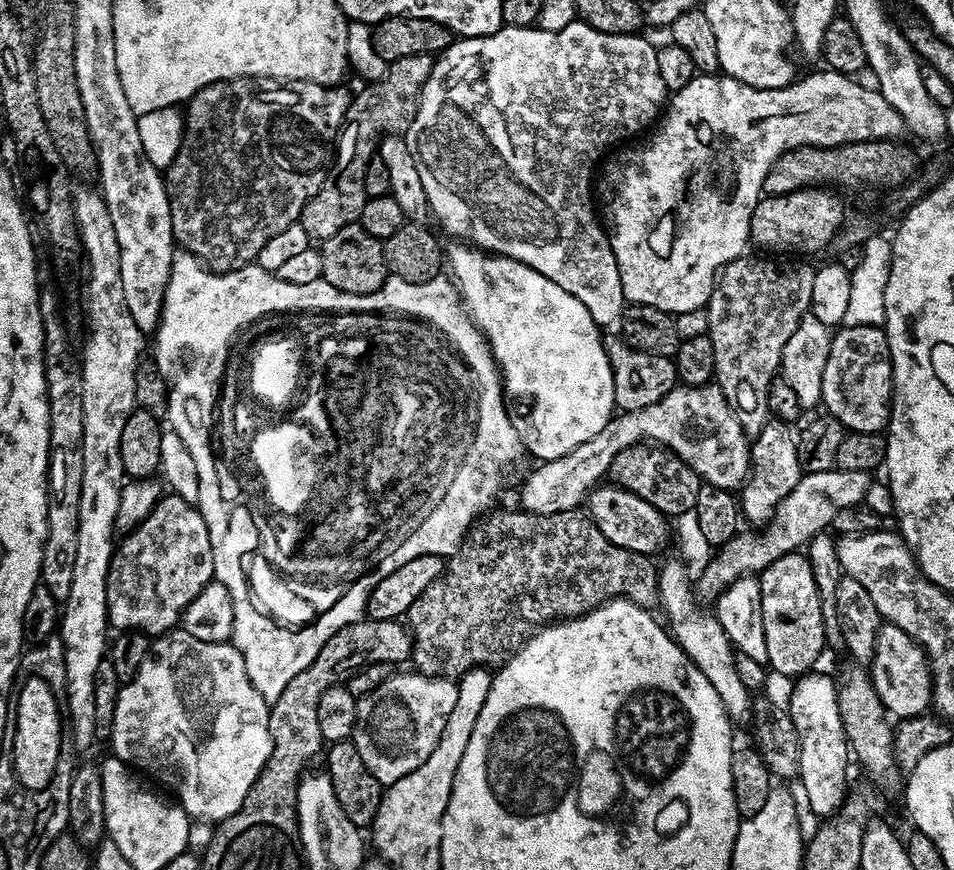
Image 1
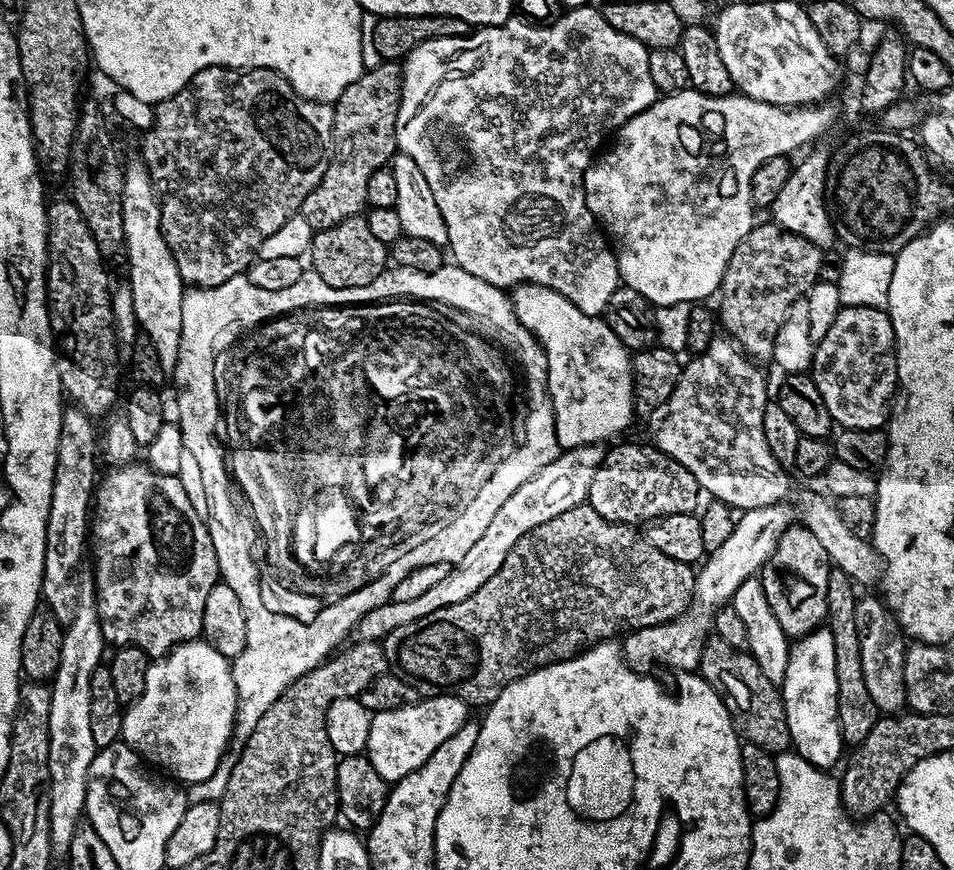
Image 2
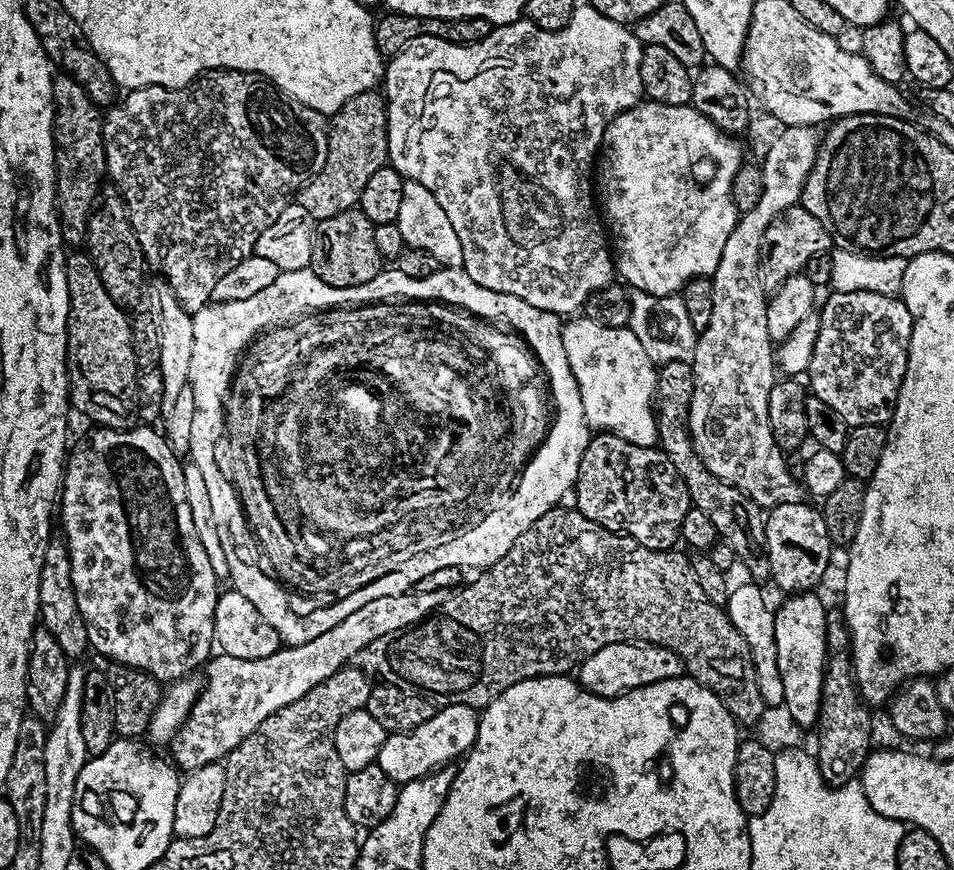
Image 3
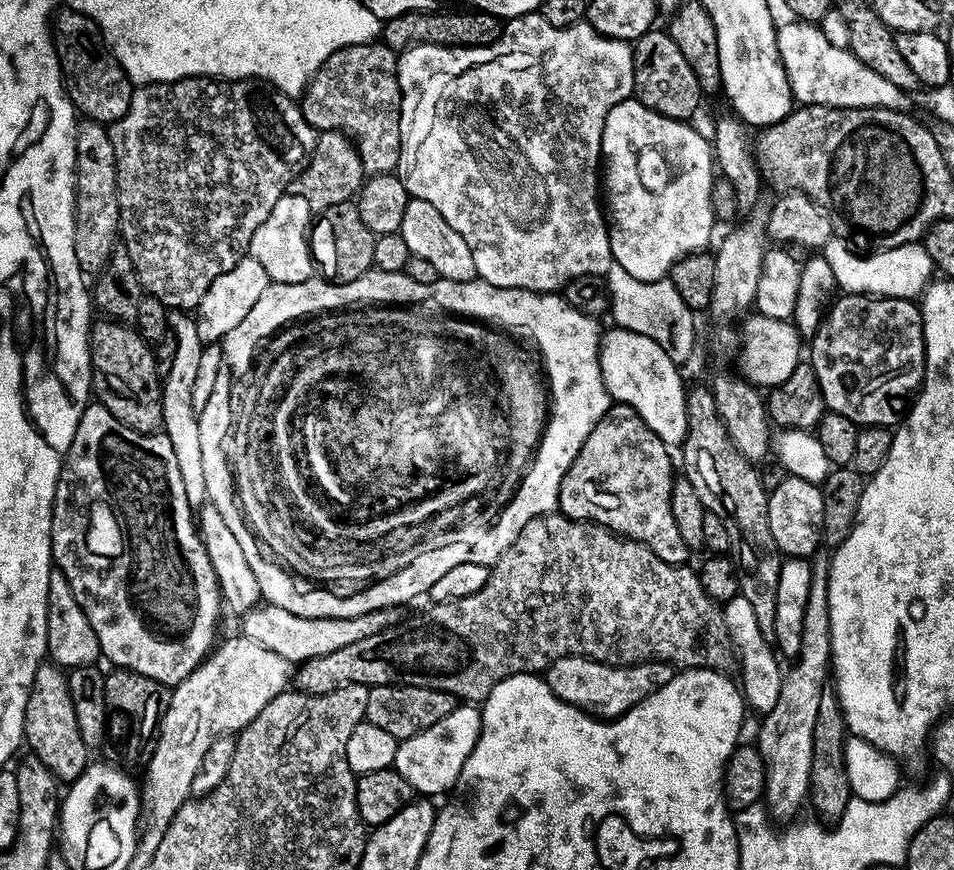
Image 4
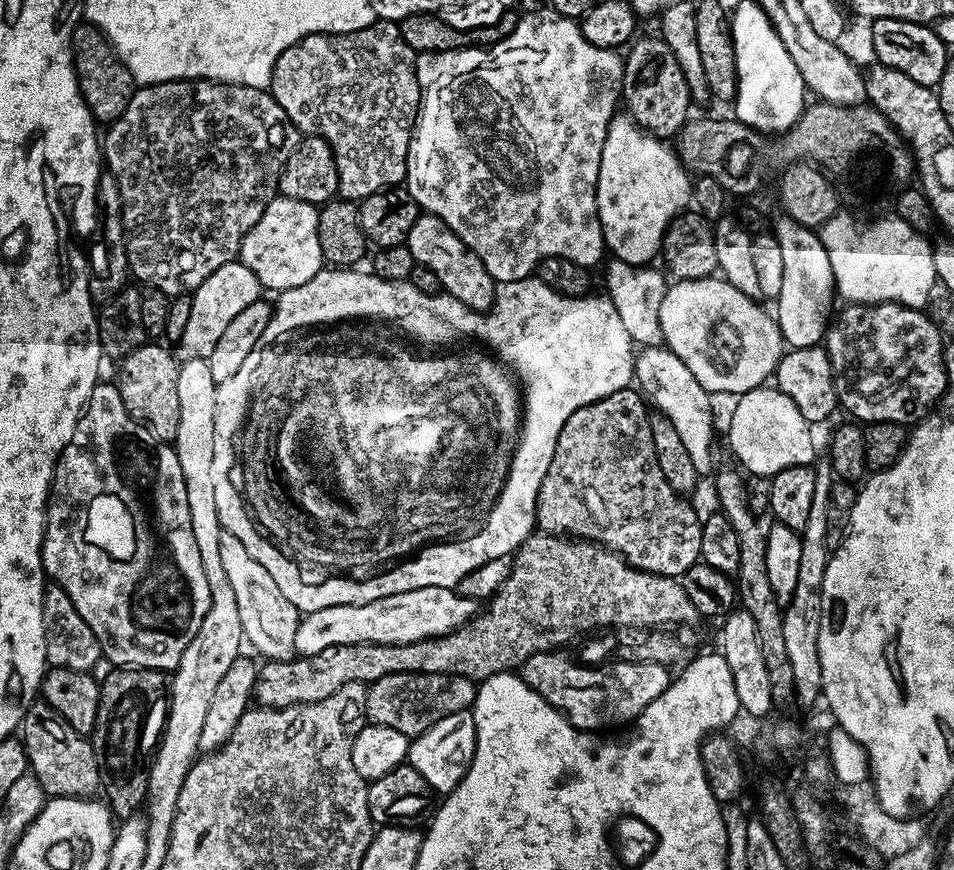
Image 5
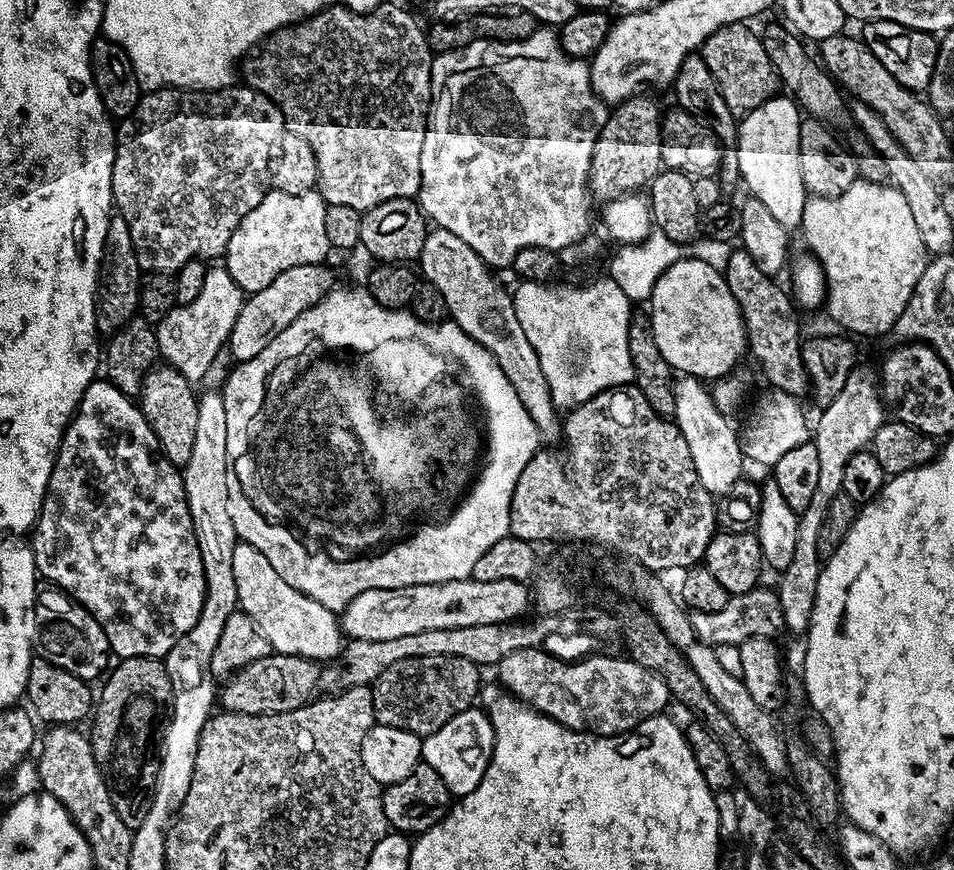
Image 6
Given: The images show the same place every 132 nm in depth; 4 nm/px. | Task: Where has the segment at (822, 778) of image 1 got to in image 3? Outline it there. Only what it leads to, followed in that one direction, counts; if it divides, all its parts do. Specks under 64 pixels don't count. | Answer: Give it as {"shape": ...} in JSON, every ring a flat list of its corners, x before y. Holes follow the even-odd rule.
{"shape":[[815,591,797,592,784,598,774,612,774,646,776,665,782,678,783,705,788,707,796,723,804,730,811,729,820,717,820,699,824,666,828,662,826,626,829,609]]}

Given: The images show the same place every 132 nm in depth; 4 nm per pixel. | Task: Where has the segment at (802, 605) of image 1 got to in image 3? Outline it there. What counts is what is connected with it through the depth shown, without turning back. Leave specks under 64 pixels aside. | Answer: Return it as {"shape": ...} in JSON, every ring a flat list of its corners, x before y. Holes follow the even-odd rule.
{"shape":[[786,502,771,509,763,523,762,548,768,551,773,582,784,594,813,591,833,563,834,545,826,530,823,511,811,508,808,502]]}

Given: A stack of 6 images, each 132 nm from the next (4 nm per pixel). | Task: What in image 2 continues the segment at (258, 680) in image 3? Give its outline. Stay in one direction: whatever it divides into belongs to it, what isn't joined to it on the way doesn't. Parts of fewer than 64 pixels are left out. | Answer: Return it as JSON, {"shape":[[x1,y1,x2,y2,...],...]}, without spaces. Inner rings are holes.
{"shape":[[583,444,577,448,561,451,554,462,550,462,542,471,534,474,534,478,522,482,522,486,518,486,518,490,514,490,514,494,510,494,510,498,502,502,498,514,494,514,482,538,478,538,478,542,474,542,474,546,466,550,466,558,452,565,450,574,447,574,442,582,430,586,426,594,410,602,391,599,388,603,380,604,374,610,370,610,357,623,354,629,355,635,358,634,360,640,380,642,391,632,398,630,398,626,410,626,410,622,426,618,426,614,434,614,434,610,442,610,446,606,454,606,454,602,470,598,474,590,486,586,486,582,490,582,490,578,498,574,502,562,506,562,506,554,514,550,518,538,542,526,542,522,550,522,550,518,558,518,558,514,566,514,566,510,587,501,590,482,594,482,594,470,598,470,604,454,605,449,600,444]]}

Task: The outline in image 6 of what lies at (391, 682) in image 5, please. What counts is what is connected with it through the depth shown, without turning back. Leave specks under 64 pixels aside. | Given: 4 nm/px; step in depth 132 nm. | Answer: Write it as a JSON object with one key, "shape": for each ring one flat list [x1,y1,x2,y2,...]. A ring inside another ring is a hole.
{"shape":[[411,656,386,666,371,685,377,724,394,726,418,737,434,734,454,714,473,707,482,688,481,665,457,656]]}

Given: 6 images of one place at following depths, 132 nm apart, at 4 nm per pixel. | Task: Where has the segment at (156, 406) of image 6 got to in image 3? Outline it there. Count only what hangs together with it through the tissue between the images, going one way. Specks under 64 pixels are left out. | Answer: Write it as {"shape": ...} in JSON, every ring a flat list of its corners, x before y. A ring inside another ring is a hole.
{"shape":[[76,250,67,257,68,297,68,386,70,404,73,409,85,412,93,421,93,425,102,428,132,430,137,427,137,389,138,369,134,350,132,349,132,325,130,316,106,294,106,286,102,286,102,278,98,278,98,270,92,264,87,251]]}

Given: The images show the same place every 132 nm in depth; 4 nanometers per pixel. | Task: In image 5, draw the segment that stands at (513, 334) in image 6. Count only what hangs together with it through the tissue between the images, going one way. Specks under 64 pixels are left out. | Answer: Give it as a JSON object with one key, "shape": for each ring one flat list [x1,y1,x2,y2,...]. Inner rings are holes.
{"shape":[[421,213,410,228,407,246,417,262,438,275,441,289,478,312,489,311,494,304,497,281,486,270,485,264,436,215]]}

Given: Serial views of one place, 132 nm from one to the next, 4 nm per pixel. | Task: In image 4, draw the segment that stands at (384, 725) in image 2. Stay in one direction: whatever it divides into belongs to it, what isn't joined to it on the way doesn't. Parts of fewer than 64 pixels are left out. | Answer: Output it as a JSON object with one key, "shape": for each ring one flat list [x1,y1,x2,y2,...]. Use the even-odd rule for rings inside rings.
{"shape":[[461,703,453,712,446,714,442,722,434,722,434,726,397,743,394,767,398,774,402,774,402,778,406,778,406,782,410,782,413,793,424,798,437,798,436,796,442,795,443,792,451,793,455,789,462,774,462,766,466,766,466,758,470,758,480,737,480,713,481,709,475,703]]}

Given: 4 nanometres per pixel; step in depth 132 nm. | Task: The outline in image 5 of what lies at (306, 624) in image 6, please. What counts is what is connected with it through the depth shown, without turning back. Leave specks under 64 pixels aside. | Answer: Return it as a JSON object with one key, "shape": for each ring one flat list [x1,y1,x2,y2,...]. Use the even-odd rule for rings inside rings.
{"shape":[[221,531,220,545,222,566,234,584,234,598,238,598,238,618,242,618,245,641,249,645,252,643,268,660,293,659,296,652,294,636,298,634,302,613,285,598,282,590,278,590,278,582,270,578,270,573,246,554,246,546,242,546,234,534]]}

